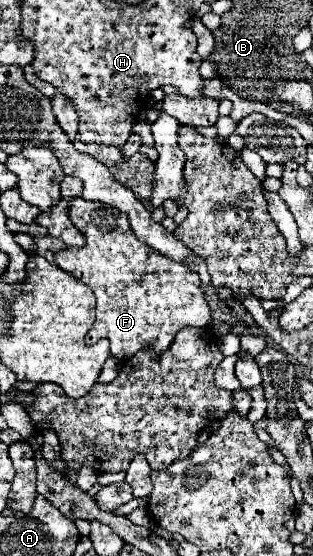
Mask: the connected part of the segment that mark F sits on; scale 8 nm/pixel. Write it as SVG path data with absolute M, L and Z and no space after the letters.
M71 198L69 218L83 232L87 242L83 248L63 248L55 252L55 264L95 292L96 318L85 336L87 344L109 338L115 358L131 358L145 346L161 354L183 326L209 324L211 310L199 290L199 274L139 242L123 212L109 204Z

